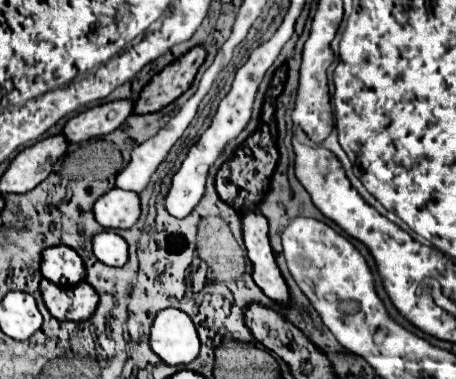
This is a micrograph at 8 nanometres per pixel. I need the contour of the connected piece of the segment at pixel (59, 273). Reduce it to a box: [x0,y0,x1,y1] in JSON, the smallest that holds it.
[41,246,85,286]

